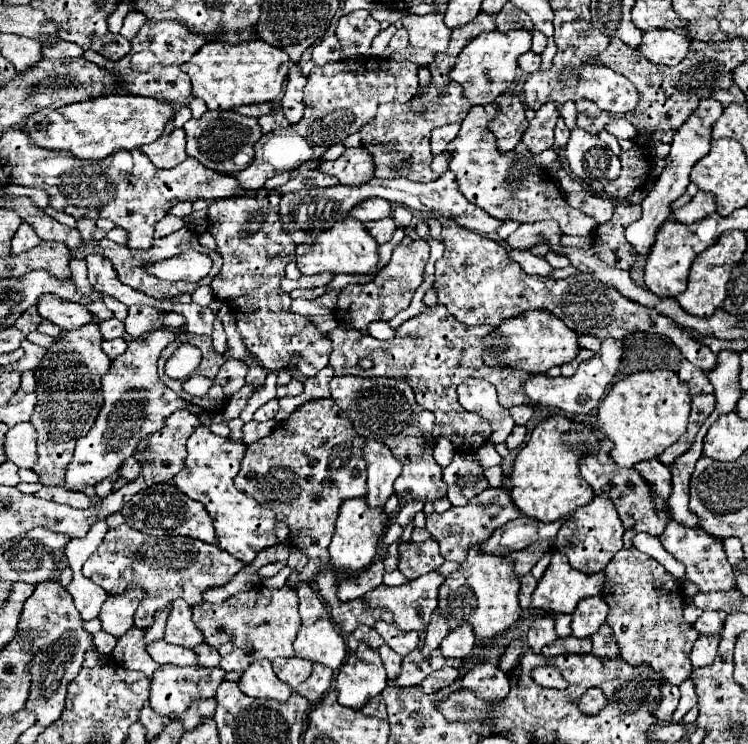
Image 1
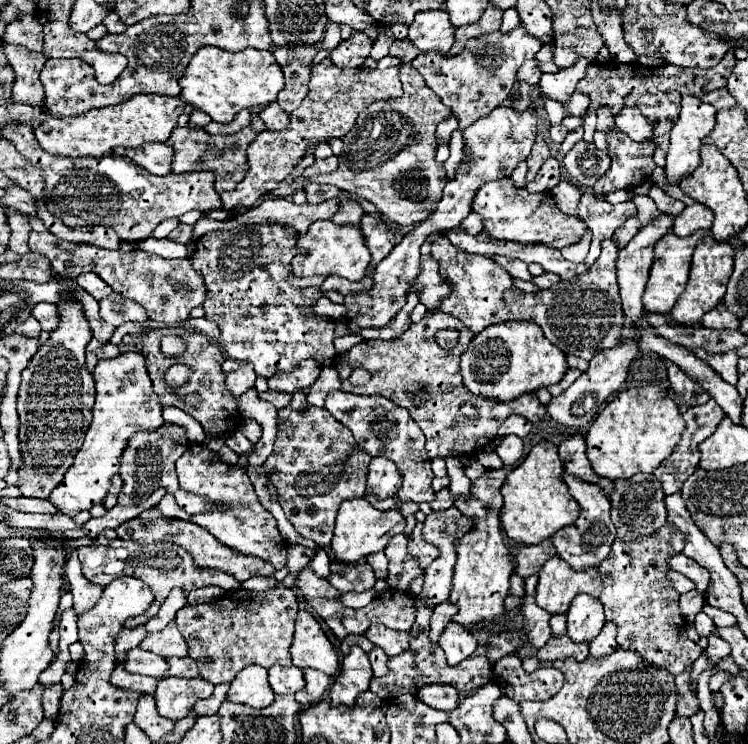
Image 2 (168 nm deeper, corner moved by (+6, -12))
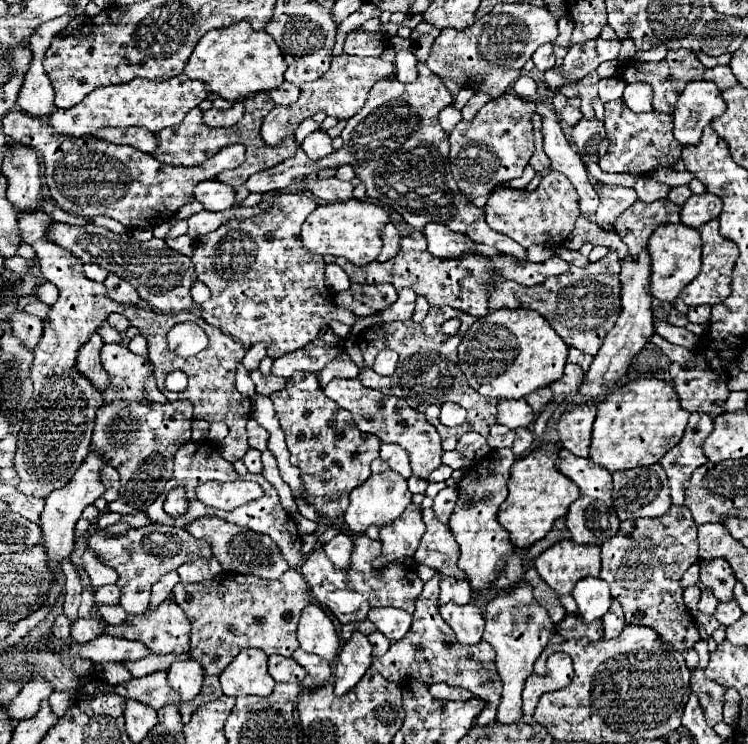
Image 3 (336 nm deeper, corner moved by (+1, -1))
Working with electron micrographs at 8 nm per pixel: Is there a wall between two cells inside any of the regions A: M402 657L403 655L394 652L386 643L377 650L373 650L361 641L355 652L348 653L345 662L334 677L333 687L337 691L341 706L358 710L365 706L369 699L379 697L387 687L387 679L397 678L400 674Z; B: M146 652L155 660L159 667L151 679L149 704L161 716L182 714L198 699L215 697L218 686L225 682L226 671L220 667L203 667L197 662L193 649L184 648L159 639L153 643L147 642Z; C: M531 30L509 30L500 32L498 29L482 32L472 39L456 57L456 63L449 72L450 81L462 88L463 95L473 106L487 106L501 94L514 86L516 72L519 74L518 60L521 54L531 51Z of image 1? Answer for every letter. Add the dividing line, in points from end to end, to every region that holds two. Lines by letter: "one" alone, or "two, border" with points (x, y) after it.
A: two, border (377, 650), (382, 667), (388, 678)
B: two, border (159, 665), (178, 665), (197, 665)
C: one

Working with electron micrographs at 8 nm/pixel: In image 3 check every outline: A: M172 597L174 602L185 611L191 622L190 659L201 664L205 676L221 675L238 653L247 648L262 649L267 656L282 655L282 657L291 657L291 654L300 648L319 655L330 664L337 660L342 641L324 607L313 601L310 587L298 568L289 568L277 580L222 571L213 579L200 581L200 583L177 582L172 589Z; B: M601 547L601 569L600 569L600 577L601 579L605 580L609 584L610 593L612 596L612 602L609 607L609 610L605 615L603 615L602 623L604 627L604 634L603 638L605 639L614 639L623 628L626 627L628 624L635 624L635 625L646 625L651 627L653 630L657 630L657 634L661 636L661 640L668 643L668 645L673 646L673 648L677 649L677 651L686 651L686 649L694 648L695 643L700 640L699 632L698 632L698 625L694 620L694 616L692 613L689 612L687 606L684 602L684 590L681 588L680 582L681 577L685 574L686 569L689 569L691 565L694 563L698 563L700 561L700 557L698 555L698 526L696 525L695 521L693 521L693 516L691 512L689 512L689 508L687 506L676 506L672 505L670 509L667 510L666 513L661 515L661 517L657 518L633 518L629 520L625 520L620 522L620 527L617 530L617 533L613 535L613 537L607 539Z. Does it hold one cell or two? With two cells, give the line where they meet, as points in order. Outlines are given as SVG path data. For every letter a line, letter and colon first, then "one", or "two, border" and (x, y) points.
A: two, border (313, 601), (299, 614), (295, 634), (300, 647)
B: two, border (612, 598), (614, 597), (620, 603), (624, 619), (628, 623)

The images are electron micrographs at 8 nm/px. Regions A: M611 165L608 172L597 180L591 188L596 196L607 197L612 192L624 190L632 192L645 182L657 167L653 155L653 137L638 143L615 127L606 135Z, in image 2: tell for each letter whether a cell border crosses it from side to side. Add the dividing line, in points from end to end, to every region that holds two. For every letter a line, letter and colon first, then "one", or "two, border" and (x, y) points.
A: one

